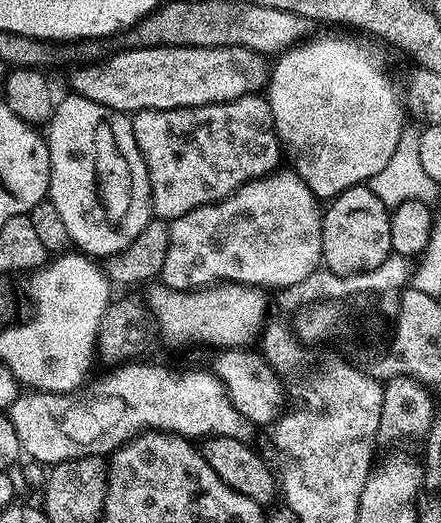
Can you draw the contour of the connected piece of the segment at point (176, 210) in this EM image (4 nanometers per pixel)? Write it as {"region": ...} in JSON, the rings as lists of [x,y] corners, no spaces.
{"region":[[[259,93],[248,94],[244,98],[239,98],[233,102],[212,102],[208,106],[178,106],[169,110],[138,110],[131,115],[131,120],[136,147],[142,152],[144,163],[148,169],[153,215],[165,220],[181,218],[183,214],[193,210],[195,206],[207,205],[215,200],[227,197],[233,190],[243,185],[247,180],[273,173],[278,166],[276,161],[280,158],[280,150],[282,154],[282,143],[280,137],[276,135],[276,125],[274,124],[272,109],[270,108],[267,97],[261,96]]]}

